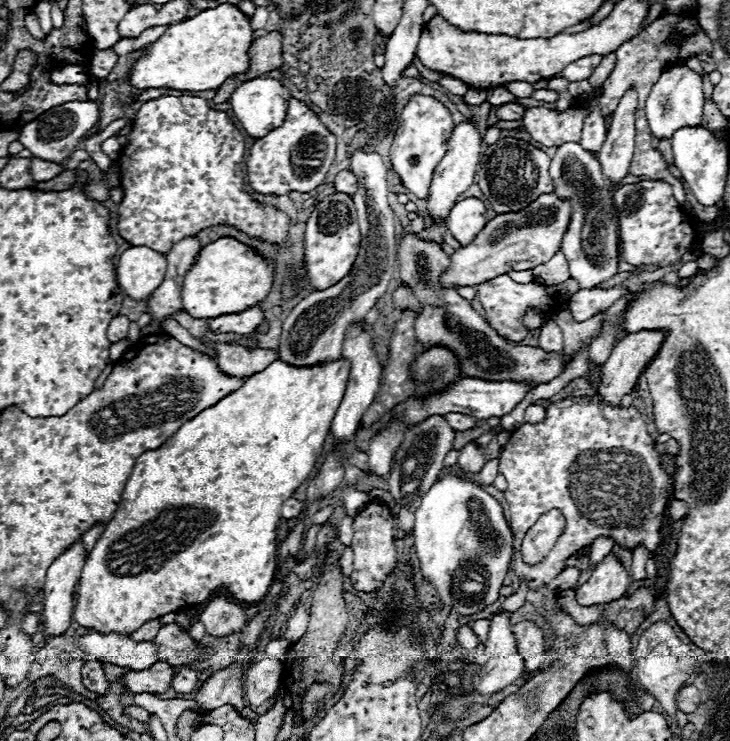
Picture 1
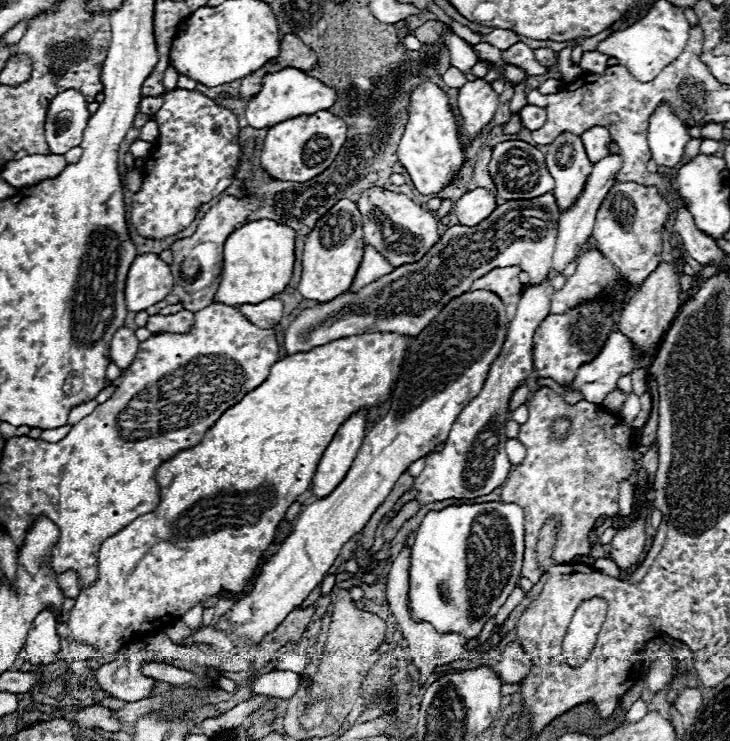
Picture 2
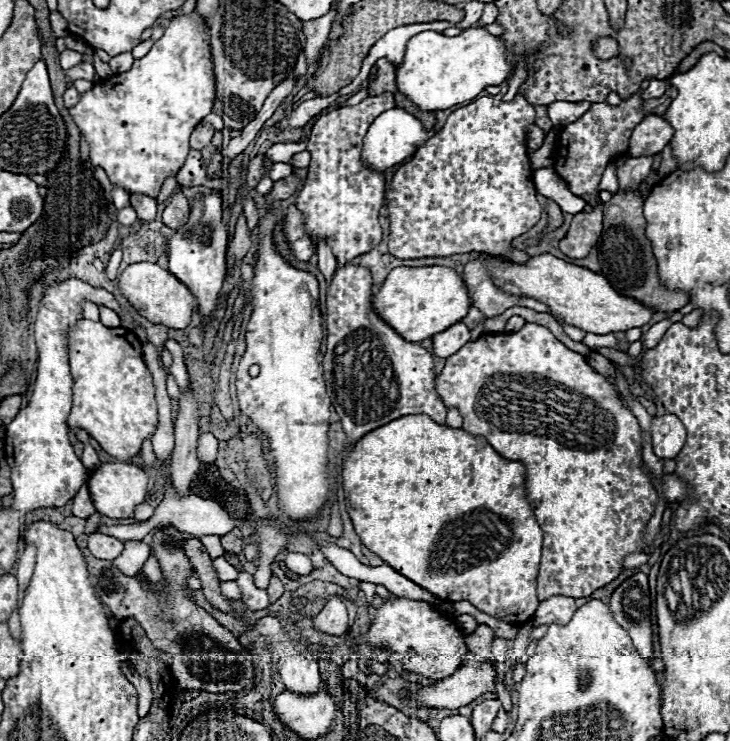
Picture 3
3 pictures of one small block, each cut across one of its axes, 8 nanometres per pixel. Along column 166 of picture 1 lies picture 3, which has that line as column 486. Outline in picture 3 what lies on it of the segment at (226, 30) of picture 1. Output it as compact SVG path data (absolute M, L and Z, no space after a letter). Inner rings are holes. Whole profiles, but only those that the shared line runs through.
M484 26L466 28L458 36L444 36L442 32L420 32L410 38L402 66L398 66L398 90L406 94L416 106L424 110L446 110L456 104L472 102L488 86L506 82L512 64L506 56L506 42L490 34Z

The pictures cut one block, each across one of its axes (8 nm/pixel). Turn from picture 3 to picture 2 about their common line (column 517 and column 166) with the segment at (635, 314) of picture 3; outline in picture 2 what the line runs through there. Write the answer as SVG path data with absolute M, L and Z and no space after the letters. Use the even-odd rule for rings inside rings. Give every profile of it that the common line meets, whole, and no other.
M140 254L132 262L126 286L124 300L130 312L146 310L148 306L160 302L172 290L172 274L170 266L158 258L158 254Z

